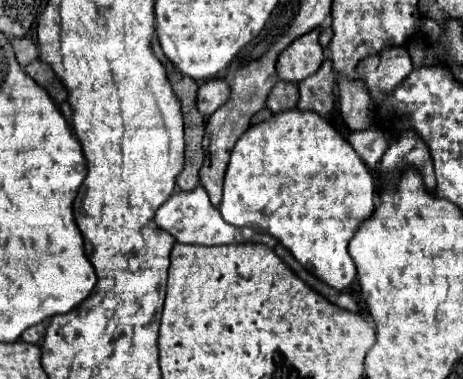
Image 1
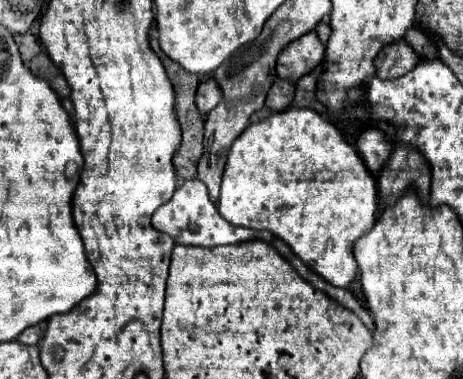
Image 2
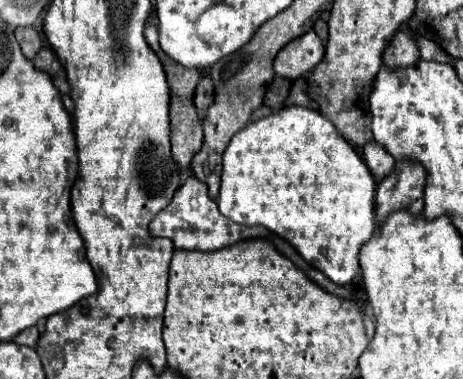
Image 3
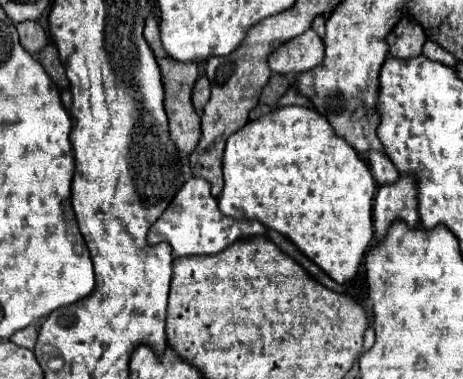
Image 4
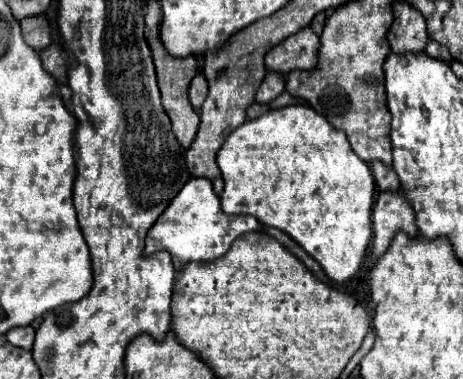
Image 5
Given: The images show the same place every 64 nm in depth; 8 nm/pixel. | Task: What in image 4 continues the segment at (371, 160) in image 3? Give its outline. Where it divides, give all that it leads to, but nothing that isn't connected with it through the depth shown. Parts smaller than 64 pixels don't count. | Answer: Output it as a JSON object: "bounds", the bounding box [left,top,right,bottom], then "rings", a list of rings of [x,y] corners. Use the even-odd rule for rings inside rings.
{"bounds":[368,150,400,186],"rings":[[[372,150],[368,154],[368,164],[370,164],[370,170],[372,170],[372,176],[376,180],[376,184],[384,186],[384,184],[394,184],[400,174],[396,172],[396,168],[390,164],[388,156],[384,152],[376,152]]]}

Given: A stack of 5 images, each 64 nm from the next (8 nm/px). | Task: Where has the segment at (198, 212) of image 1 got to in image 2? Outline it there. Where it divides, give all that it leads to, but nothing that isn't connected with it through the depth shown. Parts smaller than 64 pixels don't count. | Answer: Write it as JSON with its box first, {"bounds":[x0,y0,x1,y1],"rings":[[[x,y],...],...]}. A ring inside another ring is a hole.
{"bounds":[152,180,272,248],"rings":[[[186,180],[172,196],[172,200],[164,206],[160,206],[154,216],[152,216],[152,228],[156,228],[162,234],[168,234],[174,238],[176,244],[184,246],[200,246],[200,248],[214,248],[214,246],[224,246],[224,244],[238,244],[244,240],[264,240],[272,242],[272,234],[268,230],[252,230],[252,228],[242,228],[242,226],[232,226],[226,222],[218,208],[210,202],[208,190],[204,188],[204,182],[200,180]]]}

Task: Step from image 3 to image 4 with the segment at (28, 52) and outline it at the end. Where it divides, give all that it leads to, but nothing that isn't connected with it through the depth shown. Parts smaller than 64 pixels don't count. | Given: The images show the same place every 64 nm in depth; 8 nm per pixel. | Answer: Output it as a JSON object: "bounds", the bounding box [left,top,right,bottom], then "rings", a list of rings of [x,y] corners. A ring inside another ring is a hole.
{"bounds":[18,20,48,54],"rings":[[[24,20],[18,26],[18,34],[20,34],[20,42],[22,46],[30,52],[30,54],[38,54],[46,44],[48,44],[48,34],[46,30],[40,26],[40,22],[36,20]]]}

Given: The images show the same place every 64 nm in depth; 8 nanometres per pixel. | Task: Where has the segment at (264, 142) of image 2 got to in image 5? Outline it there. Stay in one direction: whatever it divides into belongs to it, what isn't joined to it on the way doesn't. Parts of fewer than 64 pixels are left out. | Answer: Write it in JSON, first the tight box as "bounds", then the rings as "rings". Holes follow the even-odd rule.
{"bounds":[216,104,376,284],"rings":[[[304,104],[270,110],[236,128],[218,150],[216,162],[224,178],[220,200],[226,214],[250,214],[262,224],[290,234],[334,282],[342,284],[358,272],[372,238],[376,184],[370,166],[356,156],[346,134],[336,130],[322,114]]]}

